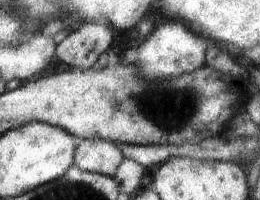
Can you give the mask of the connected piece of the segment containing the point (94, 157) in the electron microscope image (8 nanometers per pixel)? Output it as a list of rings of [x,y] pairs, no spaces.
[[[83,139],[77,147],[74,166],[114,178],[124,158],[124,152],[112,141]]]

